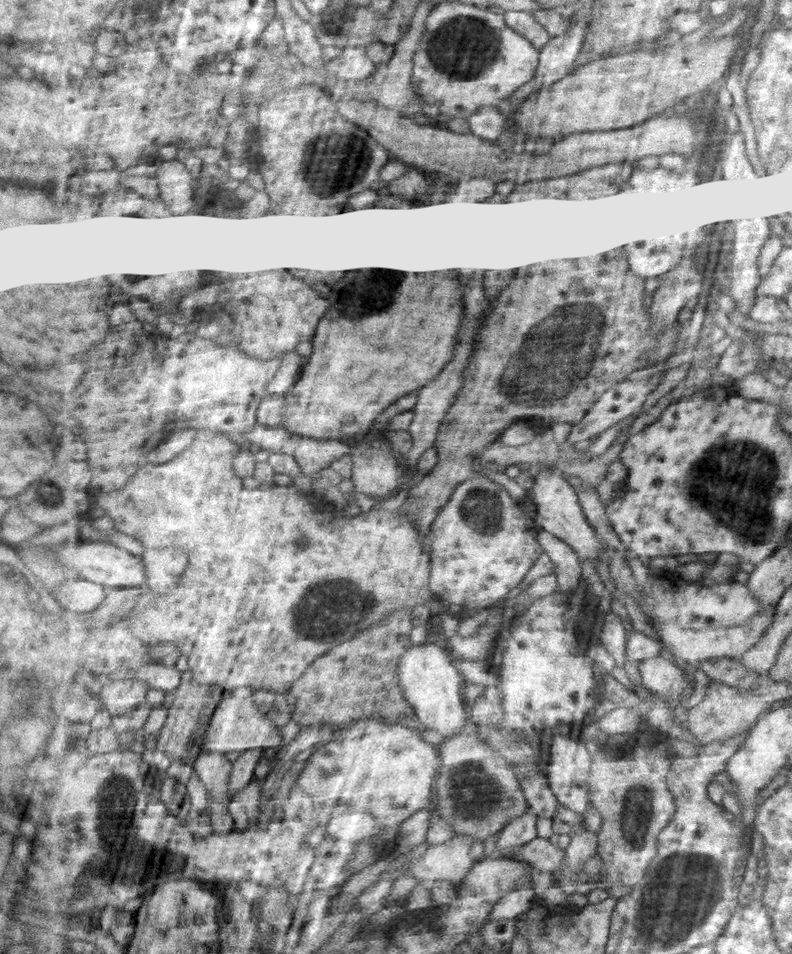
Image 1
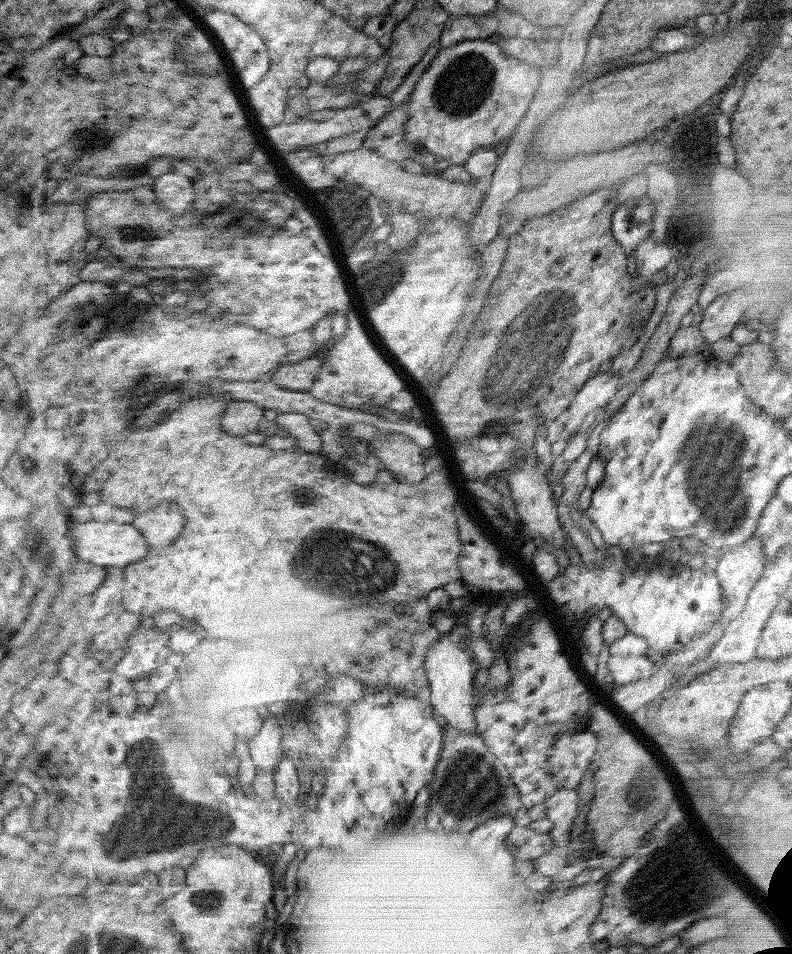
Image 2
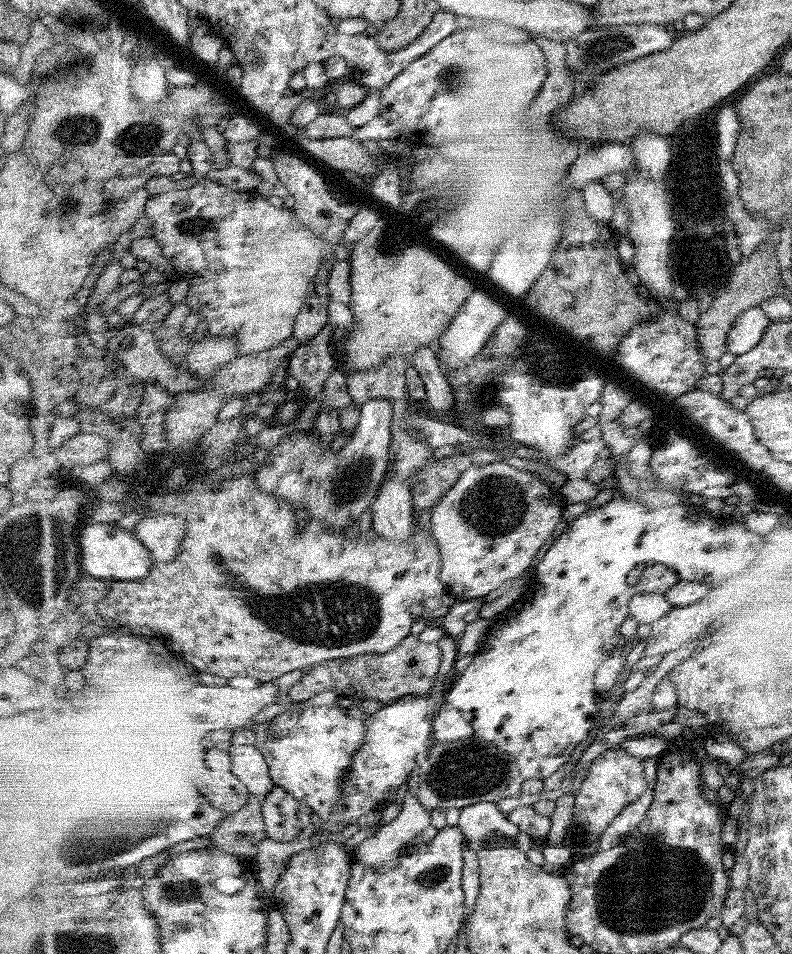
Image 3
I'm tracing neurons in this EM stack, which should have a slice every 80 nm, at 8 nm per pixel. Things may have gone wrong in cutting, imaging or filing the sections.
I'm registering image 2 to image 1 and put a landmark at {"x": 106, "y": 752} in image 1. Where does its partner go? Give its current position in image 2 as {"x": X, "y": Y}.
{"x": 130, "y": 718}

